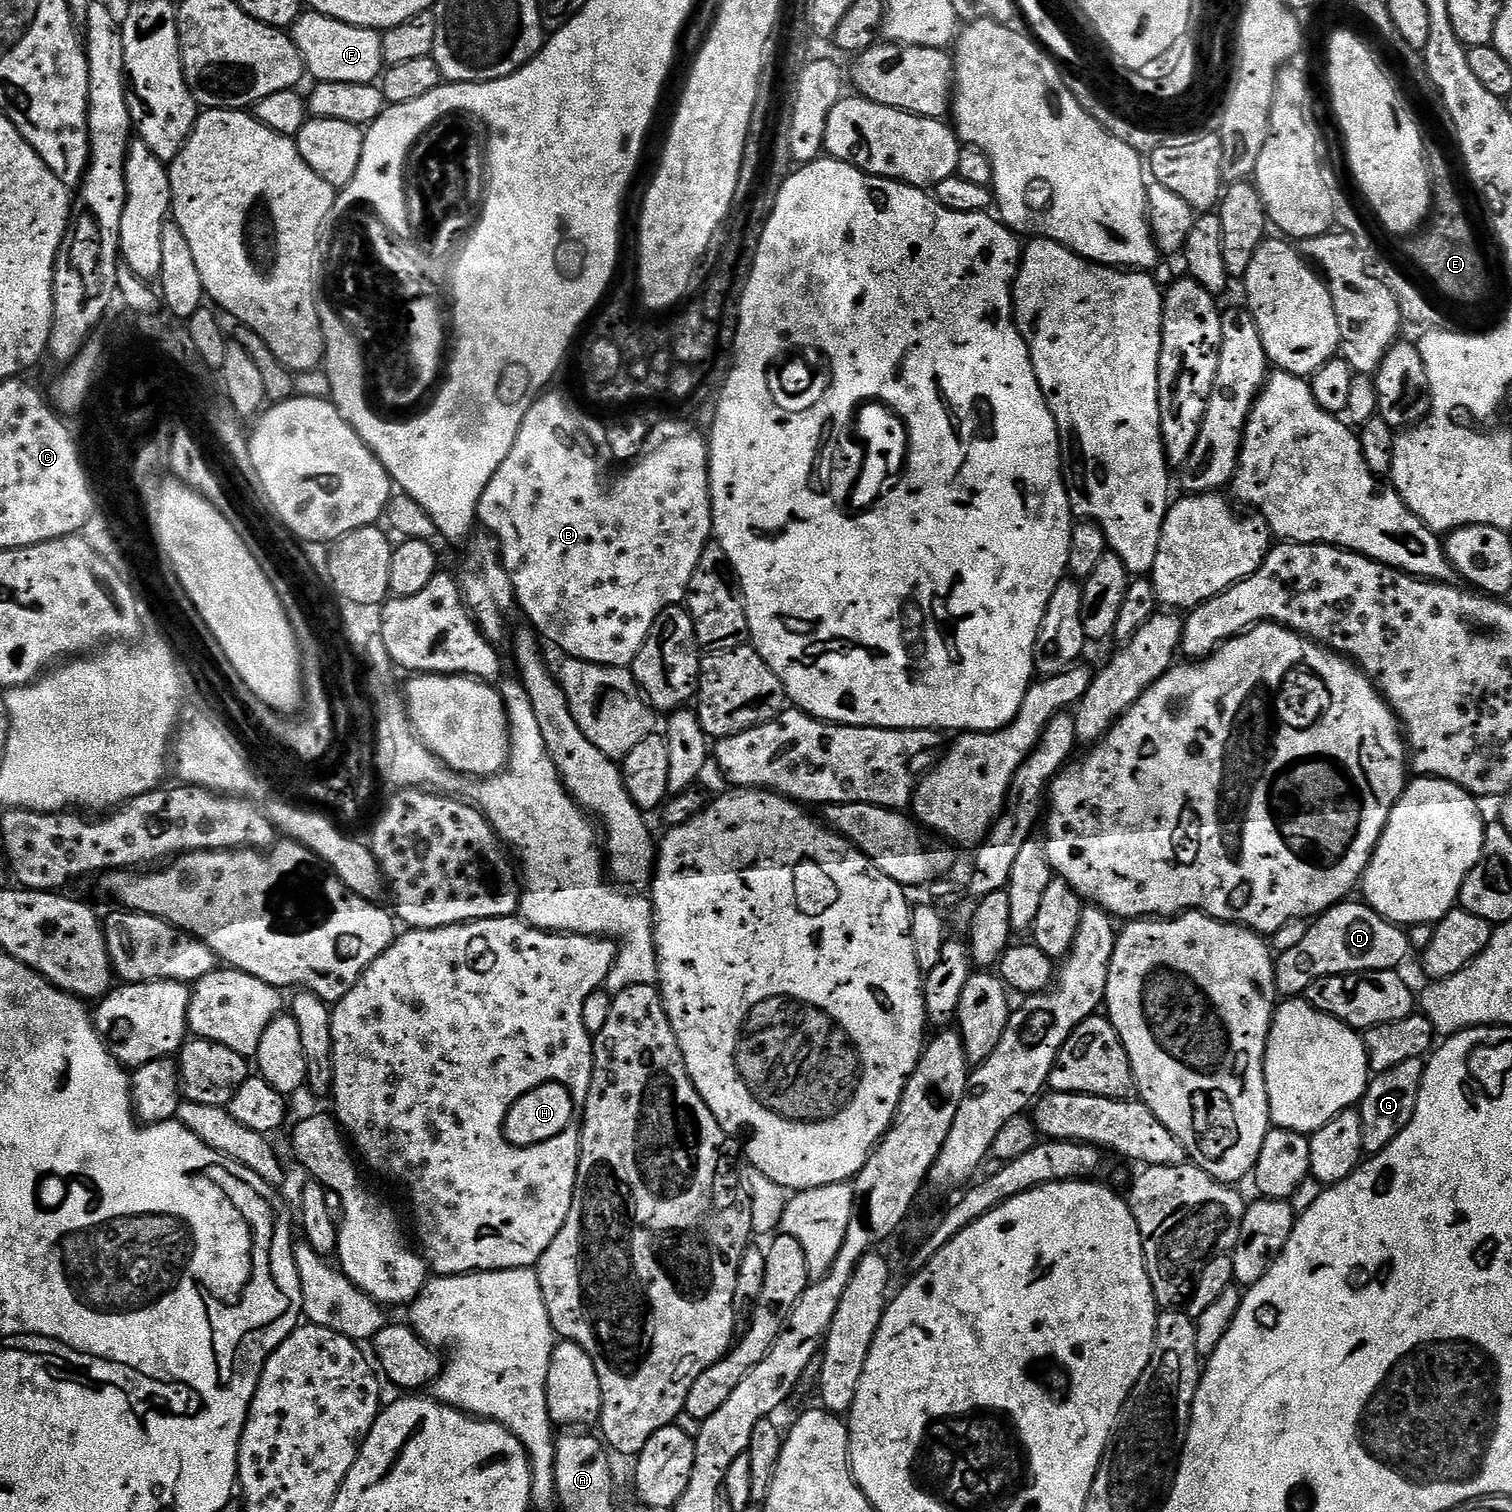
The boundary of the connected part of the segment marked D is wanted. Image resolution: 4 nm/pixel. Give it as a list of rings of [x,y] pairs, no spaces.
[[[1352,903],[1335,904],[1330,910],[1323,912],[1321,916],[1315,917],[1308,924],[1306,938],[1302,938],[1302,942],[1298,942],[1298,946],[1293,946],[1291,950],[1279,953],[1275,957],[1276,990],[1281,997],[1296,998],[1301,994],[1307,993],[1308,987],[1314,982],[1318,982],[1318,978],[1348,976],[1352,972],[1387,972],[1396,970],[1401,967],[1399,964],[1407,956],[1410,956],[1408,933],[1401,925],[1385,920],[1374,909],[1369,908],[1367,903]]]

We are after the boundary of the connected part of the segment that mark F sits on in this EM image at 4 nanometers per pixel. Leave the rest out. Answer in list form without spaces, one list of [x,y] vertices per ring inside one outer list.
[[[304,10],[292,25],[290,35],[302,54],[307,75],[313,76],[313,81],[322,84],[326,82],[375,84],[386,67],[382,54],[384,38],[377,29],[354,26],[323,16],[321,12]]]

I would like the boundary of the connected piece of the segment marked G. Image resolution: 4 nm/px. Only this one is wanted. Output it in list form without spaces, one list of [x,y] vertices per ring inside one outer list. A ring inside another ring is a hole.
[[[1410,1058],[1406,1062],[1398,1062],[1385,1072],[1377,1072],[1368,1081],[1368,1089],[1360,1099],[1358,1111],[1362,1118],[1362,1146],[1365,1153],[1381,1152],[1414,1118],[1414,1110],[1418,1106],[1418,1094],[1424,1077],[1425,1061],[1421,1058]]]

